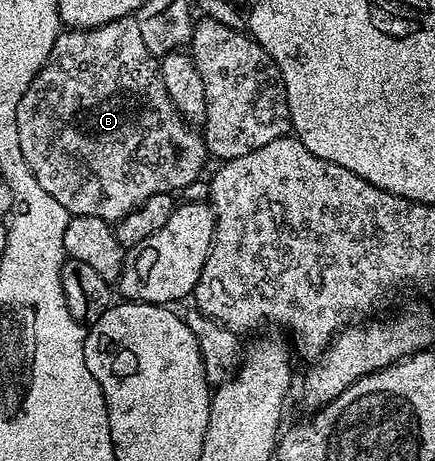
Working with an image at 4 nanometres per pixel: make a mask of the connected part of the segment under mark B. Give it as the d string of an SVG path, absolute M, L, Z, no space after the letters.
M123 16L97 28L61 31L48 63L32 79L22 102L18 102L16 125L22 158L26 158L36 177L43 177L44 156L52 163L56 180L44 178L40 185L54 202L62 202L69 217L89 216L115 222L146 202L146 198L163 192L179 193L198 179L197 133L195 136L184 122L177 128L152 125L152 91L160 87L157 57L146 50L142 30L138 30L138 22L132 16Z

